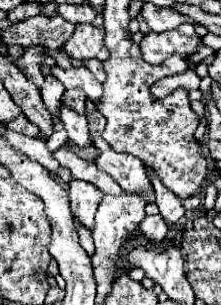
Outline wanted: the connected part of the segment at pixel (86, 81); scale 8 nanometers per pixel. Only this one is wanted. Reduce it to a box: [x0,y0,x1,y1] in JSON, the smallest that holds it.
[51,67,103,101]

